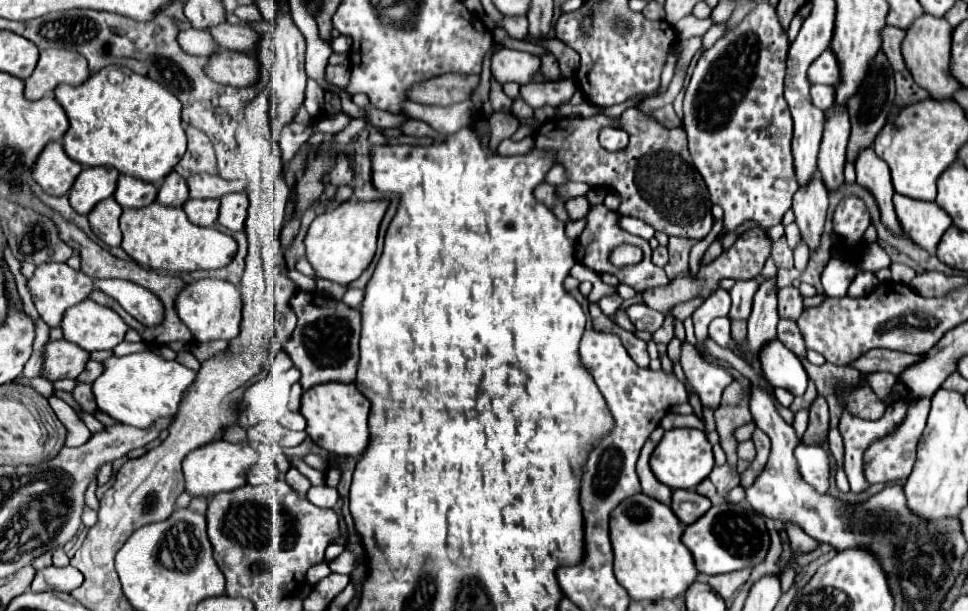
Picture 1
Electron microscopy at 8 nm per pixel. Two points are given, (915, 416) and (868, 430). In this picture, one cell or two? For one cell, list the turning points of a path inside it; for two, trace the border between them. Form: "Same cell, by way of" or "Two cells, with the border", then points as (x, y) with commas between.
Two cells, with the border (869, 486), (864, 477), (864, 453), (873, 442), (889, 435), (890, 431), (902, 422), (908, 410), (909, 401)

